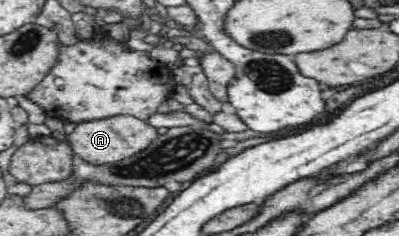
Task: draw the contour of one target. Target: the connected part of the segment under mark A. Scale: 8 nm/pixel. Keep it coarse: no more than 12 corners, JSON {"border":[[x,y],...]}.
{"border":[[144,119],[77,123],[66,138],[90,164],[129,158],[158,138]]}

